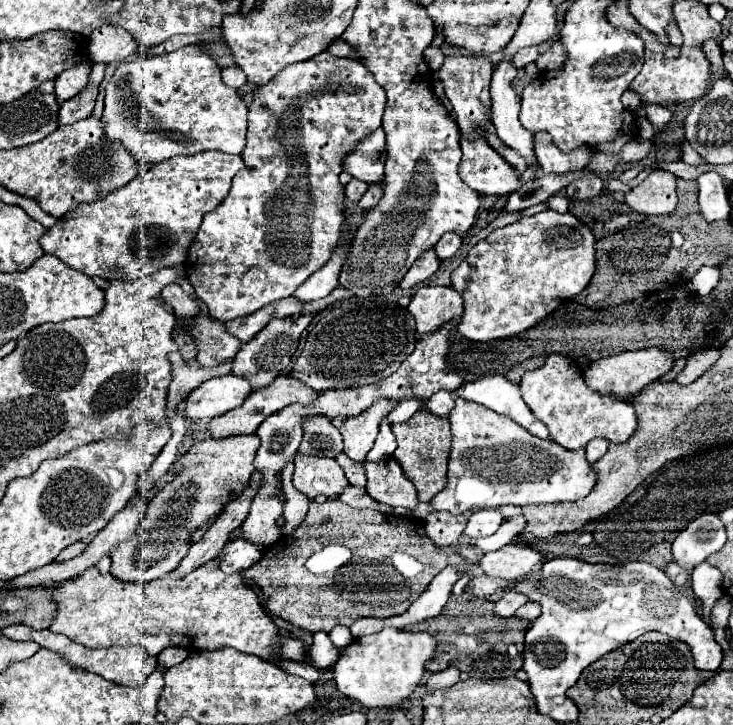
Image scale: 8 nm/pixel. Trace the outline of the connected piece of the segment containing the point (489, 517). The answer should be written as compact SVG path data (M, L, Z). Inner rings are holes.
M479 510L479 512L473 512L469 516L469 520L467 520L463 536L467 536L469 540L491 536L491 534L497 532L501 522L503 522L503 516L497 510Z

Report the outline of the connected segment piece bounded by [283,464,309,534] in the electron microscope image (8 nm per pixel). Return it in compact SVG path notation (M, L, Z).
M289 464L283 472L283 486L285 486L285 524L283 524L283 532L285 534L293 534L295 528L303 522L307 508L309 508L309 500L301 500L301 494L293 488L291 484L291 474L293 474L293 464Z

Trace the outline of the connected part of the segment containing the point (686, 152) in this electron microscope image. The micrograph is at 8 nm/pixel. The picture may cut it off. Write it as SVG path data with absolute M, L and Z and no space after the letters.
M683 140L683 162L689 164L689 166L709 166L705 160L699 158L699 154L691 148L691 144L687 140Z

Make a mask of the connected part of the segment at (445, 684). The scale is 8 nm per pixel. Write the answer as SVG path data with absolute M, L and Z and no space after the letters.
M449 666L447 670L441 670L441 672L435 672L429 676L427 688L431 688L431 690L451 688L455 682L459 682L459 678L461 678L461 672L455 666Z

